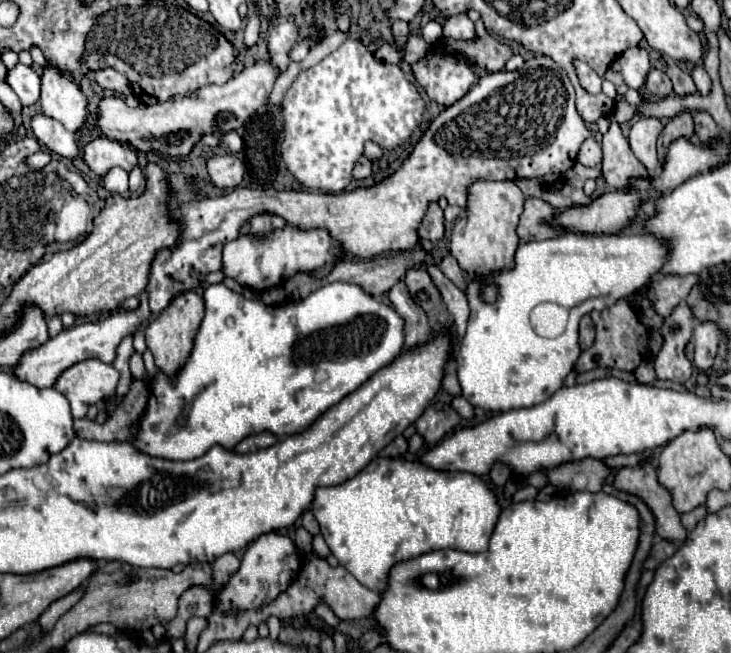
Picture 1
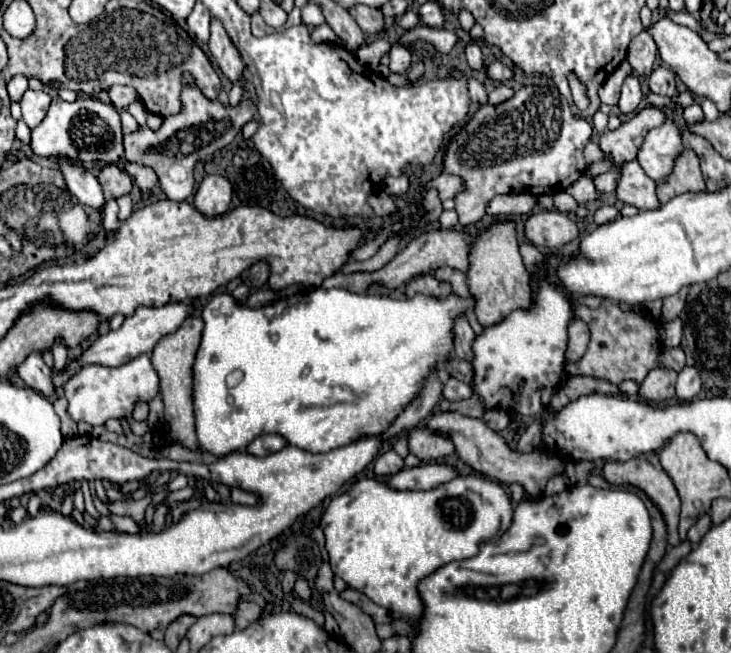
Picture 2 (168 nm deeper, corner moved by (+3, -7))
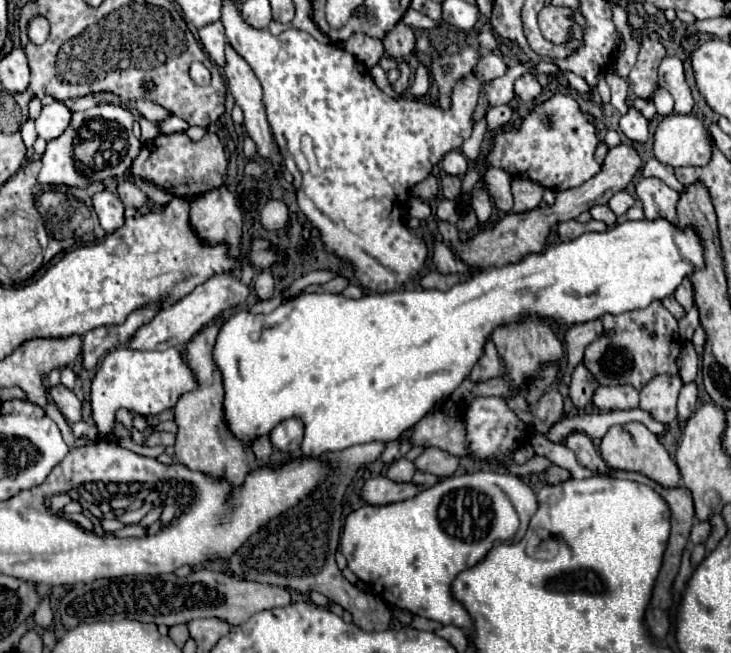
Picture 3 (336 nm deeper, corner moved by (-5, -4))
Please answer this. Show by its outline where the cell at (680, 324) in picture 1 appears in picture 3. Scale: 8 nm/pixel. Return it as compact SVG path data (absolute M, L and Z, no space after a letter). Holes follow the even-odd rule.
M655 376L641 390L641 410L649 412L653 420L661 424L669 424L677 416L677 396L681 390L679 376Z

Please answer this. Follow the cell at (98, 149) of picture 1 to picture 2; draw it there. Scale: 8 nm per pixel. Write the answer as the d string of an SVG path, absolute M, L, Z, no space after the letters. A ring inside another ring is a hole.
M109 163L105 165L99 175L97 175L101 187L103 187L103 193L105 193L105 199L117 199L121 195L127 195L133 187L133 179L127 171L123 171L117 163Z

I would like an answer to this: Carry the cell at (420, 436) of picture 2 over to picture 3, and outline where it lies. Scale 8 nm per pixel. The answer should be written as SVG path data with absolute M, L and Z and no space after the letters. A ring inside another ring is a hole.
M425 448L425 452L415 460L415 468L433 476L451 476L459 468L459 458L441 448Z

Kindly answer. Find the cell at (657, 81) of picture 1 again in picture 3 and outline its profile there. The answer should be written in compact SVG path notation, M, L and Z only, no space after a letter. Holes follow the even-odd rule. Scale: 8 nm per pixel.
M665 56L659 66L659 84L673 96L675 112L689 114L693 108L691 88L683 74L683 62L675 56Z

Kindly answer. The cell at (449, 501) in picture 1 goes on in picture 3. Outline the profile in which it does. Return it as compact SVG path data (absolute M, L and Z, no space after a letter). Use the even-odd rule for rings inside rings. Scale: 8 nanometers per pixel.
M498 467L443 478L433 488L419 492L415 498L405 500L403 504L387 504L383 508L371 508L365 504L363 508L351 512L345 520L341 536L341 552L347 558L347 566L359 576L359 580L363 580L367 586L373 586L375 594L387 604L395 604L413 612L415 616L441 624L453 624L469 632L473 628L473 618L465 606L451 596L451 582L459 572L479 564L495 544L519 541L519 508L515 508L515 496L511 496L511 492L515 492L515 488L511 488L511 476L522 479Z

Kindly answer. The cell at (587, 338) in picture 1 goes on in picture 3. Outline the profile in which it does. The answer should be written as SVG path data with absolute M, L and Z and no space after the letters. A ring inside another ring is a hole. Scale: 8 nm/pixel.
M593 320L591 324L571 326L565 332L563 344L565 344L565 354L567 354L567 364L565 364L565 370L561 374L563 382L569 382L571 368L575 368L575 364L579 364L583 360L583 352L587 348L587 344L591 344L595 338L599 338L599 332L603 332L601 320Z

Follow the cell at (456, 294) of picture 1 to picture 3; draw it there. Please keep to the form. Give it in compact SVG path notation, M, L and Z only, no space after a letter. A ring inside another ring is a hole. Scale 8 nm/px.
M487 342L487 348L479 360L479 364L475 364L475 368L471 370L471 382L485 382L491 378L497 378L501 374L501 362L499 362L499 354L495 350L493 342Z

